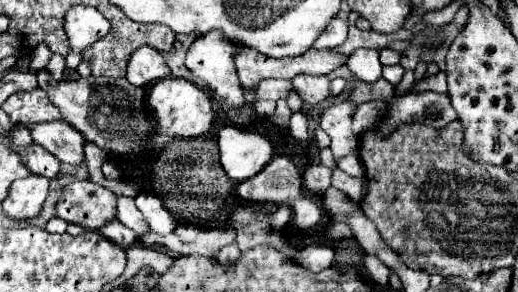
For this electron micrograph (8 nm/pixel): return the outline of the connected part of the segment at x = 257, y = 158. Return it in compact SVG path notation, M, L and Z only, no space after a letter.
M225 125L219 135L219 155L225 173L241 183L255 177L273 157L273 141L259 129Z

